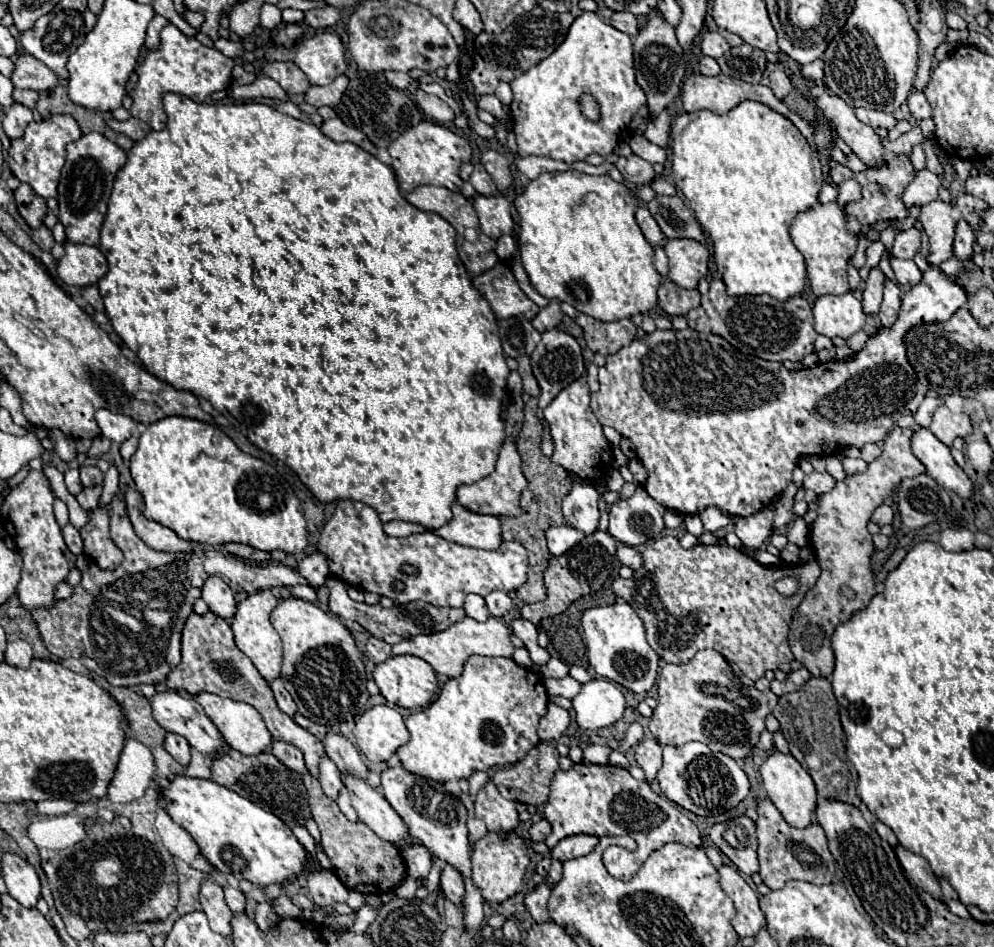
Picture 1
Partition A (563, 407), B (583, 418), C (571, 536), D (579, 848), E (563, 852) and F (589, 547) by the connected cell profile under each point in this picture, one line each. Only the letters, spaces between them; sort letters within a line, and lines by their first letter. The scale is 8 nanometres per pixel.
A B
C
D E
F

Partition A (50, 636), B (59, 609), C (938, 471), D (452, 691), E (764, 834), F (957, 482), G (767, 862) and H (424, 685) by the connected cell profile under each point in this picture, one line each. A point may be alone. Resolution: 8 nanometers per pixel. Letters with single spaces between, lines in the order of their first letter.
A B
C F
D
E G
H

